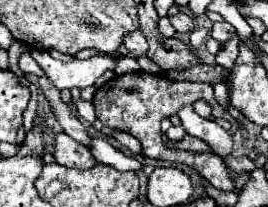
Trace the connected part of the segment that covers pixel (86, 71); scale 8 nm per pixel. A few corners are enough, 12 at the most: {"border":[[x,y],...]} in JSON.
{"border":[[31,49],[33,59],[61,89],[85,89],[107,69],[115,69],[117,53],[73,59],[53,59],[47,51]]}

